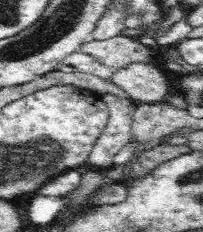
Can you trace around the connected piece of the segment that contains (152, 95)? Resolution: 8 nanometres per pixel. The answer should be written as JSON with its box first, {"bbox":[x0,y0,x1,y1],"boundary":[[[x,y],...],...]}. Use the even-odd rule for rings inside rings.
{"bbox":[111,63,170,103],"boundary":[[[130,63],[114,70],[111,82],[128,95],[128,99],[146,103],[168,101],[170,86],[162,70],[150,63]]]}

